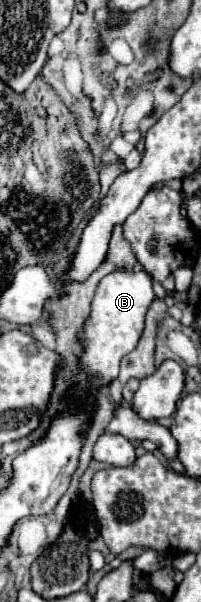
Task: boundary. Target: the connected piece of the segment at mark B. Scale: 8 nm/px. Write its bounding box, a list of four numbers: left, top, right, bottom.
[80,270,154,384]

